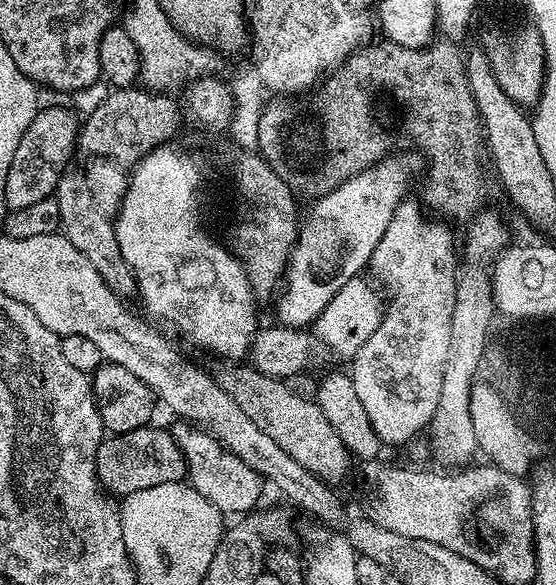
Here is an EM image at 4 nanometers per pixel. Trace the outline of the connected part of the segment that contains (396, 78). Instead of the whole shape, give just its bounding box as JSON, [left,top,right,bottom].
[260,41,489,220]

